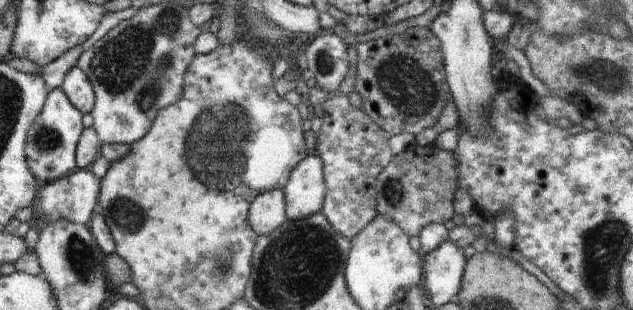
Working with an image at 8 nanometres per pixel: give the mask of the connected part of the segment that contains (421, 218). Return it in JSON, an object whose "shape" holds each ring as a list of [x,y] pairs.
{"shape":[[[414,144],[392,156],[389,165],[377,176],[376,210],[392,219],[405,235],[415,237],[429,224],[444,224],[454,217],[454,195],[458,185],[458,161],[453,152],[437,147]]]}

